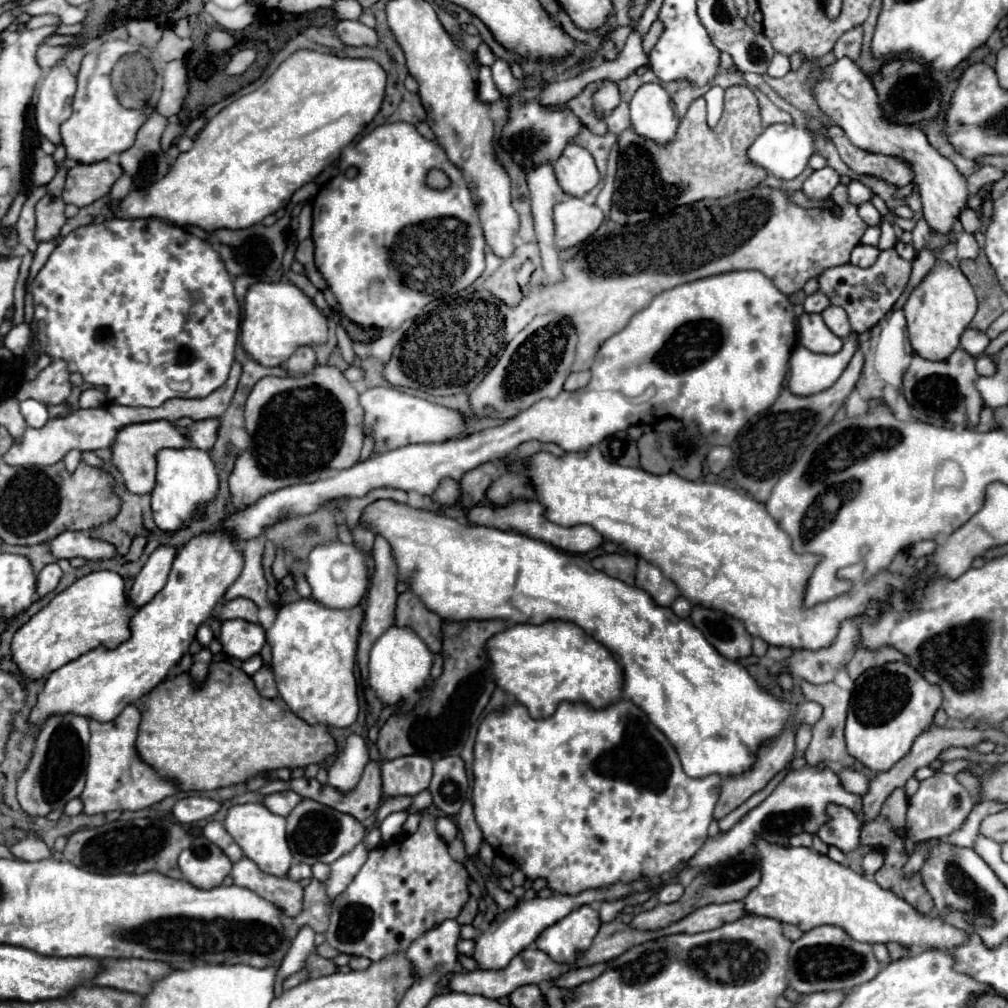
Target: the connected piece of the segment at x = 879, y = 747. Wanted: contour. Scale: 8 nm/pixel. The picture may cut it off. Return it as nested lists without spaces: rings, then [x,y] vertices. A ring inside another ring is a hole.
[[[891,662],[863,672],[855,680],[847,712],[845,740],[849,754],[873,772],[887,772],[909,754],[915,738],[929,730],[935,712],[941,708],[941,700],[939,688],[929,684],[907,662]]]

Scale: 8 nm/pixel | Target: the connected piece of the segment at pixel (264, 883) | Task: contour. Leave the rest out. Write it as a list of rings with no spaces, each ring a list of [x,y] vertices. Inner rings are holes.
[[[249,858],[233,864],[231,876],[237,886],[253,890],[261,898],[279,906],[287,916],[297,916],[303,908],[303,886],[289,876],[269,876]]]

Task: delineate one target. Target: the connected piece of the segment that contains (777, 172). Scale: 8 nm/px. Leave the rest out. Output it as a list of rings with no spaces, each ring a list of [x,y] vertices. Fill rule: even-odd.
[[[773,124],[769,126],[749,148],[749,158],[763,166],[769,174],[781,180],[797,178],[809,164],[809,158],[815,154],[815,132],[809,128],[799,128],[795,124]]]

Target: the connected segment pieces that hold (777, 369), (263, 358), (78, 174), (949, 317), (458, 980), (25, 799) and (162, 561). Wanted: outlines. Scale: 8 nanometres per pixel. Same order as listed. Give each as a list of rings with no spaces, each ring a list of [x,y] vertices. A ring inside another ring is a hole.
[[[737,270],[687,282],[661,292],[645,310],[637,312],[621,332],[603,342],[591,366],[591,382],[583,390],[561,392],[553,400],[539,400],[537,404],[533,404],[533,408],[527,408],[525,412],[517,414],[505,424],[481,430],[477,434],[469,434],[465,438],[447,440],[441,444],[407,444],[389,452],[373,454],[365,462],[357,462],[353,468],[329,474],[327,478],[319,478],[317,482],[297,484],[269,492],[255,504],[237,510],[229,518],[221,520],[215,526],[215,530],[227,532],[237,542],[245,542],[249,538],[259,536],[263,528],[275,524],[283,516],[309,514],[315,512],[327,500],[365,496],[369,490],[381,486],[401,488],[405,492],[419,492],[429,496],[435,492],[435,488],[445,476],[459,480],[465,472],[485,462],[497,462],[503,456],[515,452],[515,448],[523,442],[553,442],[561,446],[565,452],[587,452],[589,446],[599,444],[601,440],[605,440],[605,436],[613,436],[613,432],[623,432],[635,424],[653,424],[665,416],[683,420],[687,424],[695,422],[709,444],[729,446],[737,438],[737,432],[757,412],[763,412],[777,400],[781,384],[789,370],[789,356],[793,352],[795,342],[795,306],[791,304],[789,296],[779,292],[773,280],[769,280],[763,272]]]
[[[259,282],[245,296],[245,318],[241,322],[241,346],[263,366],[281,366],[301,346],[321,346],[329,340],[327,318],[295,284]]]
[[[101,160],[95,164],[77,164],[67,172],[63,202],[75,204],[79,208],[89,206],[95,200],[107,196],[121,174],[123,168],[111,160]]]
[[[939,260],[935,268],[911,292],[903,306],[903,312],[907,318],[909,342],[915,354],[933,362],[941,362],[947,360],[959,348],[961,334],[965,332],[965,328],[977,312],[977,298],[959,266],[951,266]]]
[[[531,946],[527,950],[523,950],[521,954],[517,954],[511,964],[503,970],[475,970],[475,972],[457,972],[457,974],[449,974],[449,990],[453,992],[463,992],[463,994],[481,994],[487,998],[503,998],[509,996],[515,988],[523,986],[523,984],[541,984],[545,980],[551,980],[555,976],[559,976],[561,972],[571,970],[573,966],[563,966],[553,962],[545,952],[541,952],[537,946]]]
[[[73,712],[47,718],[35,738],[35,748],[27,770],[17,782],[17,800],[29,816],[47,816],[55,808],[63,808],[69,798],[77,798],[85,786],[89,744],[89,718]]]
[[[159,546],[147,560],[147,564],[143,566],[143,570],[137,574],[129,594],[127,594],[127,602],[133,608],[141,608],[147,602],[153,600],[153,596],[165,586],[171,564],[175,560],[177,550],[173,546]]]

